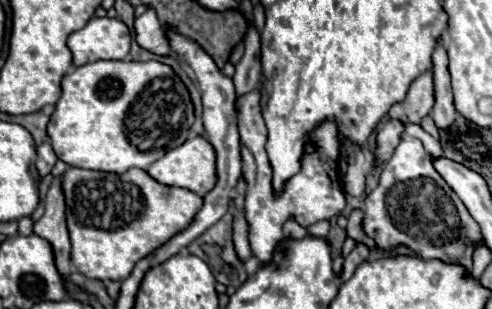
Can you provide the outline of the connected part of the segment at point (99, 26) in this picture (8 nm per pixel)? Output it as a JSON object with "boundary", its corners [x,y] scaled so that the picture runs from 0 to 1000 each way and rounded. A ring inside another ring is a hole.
{"boundary":[[[187,58],[138,123],[150,207],[171,214],[195,194],[252,194],[264,168],[264,97],[240,58]]]}

